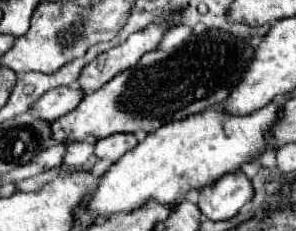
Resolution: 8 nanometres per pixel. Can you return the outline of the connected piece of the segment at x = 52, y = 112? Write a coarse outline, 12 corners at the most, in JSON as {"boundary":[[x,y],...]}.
{"boundary":[[54,88],[34,102],[40,120],[54,122],[82,100],[78,88]]}

